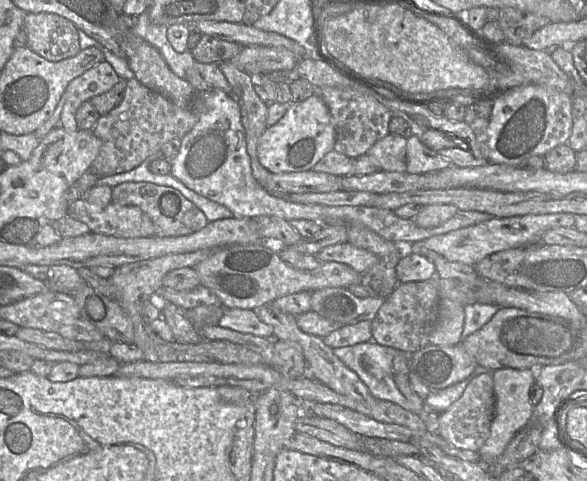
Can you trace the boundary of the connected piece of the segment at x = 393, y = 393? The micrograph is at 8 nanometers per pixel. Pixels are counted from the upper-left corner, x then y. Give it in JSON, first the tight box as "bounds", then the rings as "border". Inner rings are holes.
{"bounds":[333,341,410,410],"border":[[[369,341],[334,348],[333,352],[359,376],[374,397],[410,410],[406,397],[393,379],[393,358],[398,350]]]}

